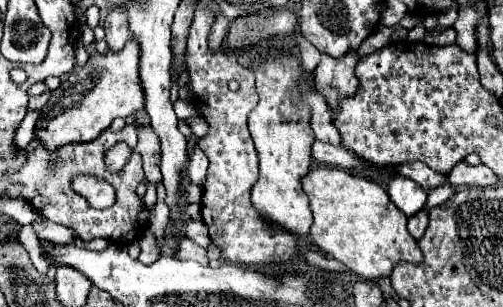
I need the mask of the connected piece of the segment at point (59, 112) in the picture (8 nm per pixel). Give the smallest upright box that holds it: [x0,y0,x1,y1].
[36,36,144,150]

